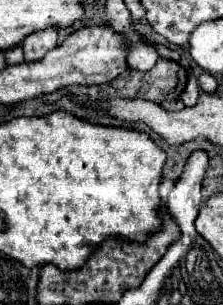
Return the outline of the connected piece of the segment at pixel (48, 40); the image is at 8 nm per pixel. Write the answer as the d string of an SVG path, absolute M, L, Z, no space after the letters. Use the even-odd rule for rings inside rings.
M52 28L42 30L42 32L34 32L32 36L24 38L24 42L22 42L24 60L26 62L42 60L46 52L50 52L52 48L56 48L56 42L58 42L58 34Z

